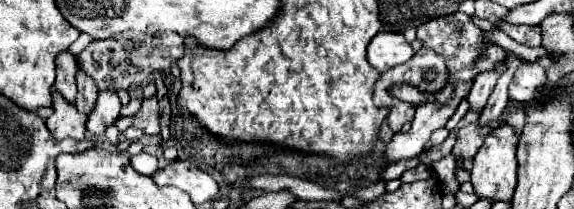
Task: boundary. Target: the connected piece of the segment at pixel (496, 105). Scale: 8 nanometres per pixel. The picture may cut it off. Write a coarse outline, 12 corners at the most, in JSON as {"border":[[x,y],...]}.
{"border":[[507,54],[509,66],[497,80],[479,124],[487,126],[501,116],[509,102],[509,78],[525,60]]}

